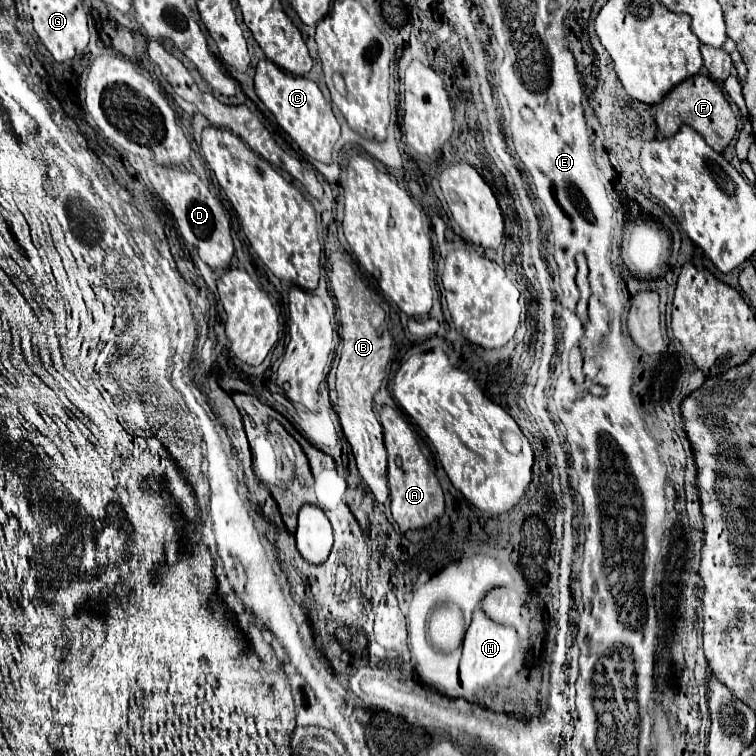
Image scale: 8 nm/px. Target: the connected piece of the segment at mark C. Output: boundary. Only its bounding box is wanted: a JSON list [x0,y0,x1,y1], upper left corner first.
[255,60,339,164]

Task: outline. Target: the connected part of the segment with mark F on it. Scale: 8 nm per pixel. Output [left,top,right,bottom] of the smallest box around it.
[655,74,737,152]

